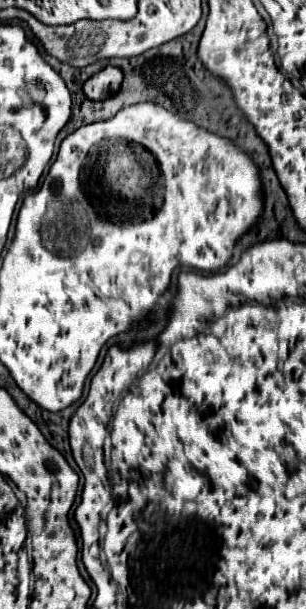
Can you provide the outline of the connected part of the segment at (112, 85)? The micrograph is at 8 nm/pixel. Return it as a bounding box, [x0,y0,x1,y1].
[83,65,123,99]

